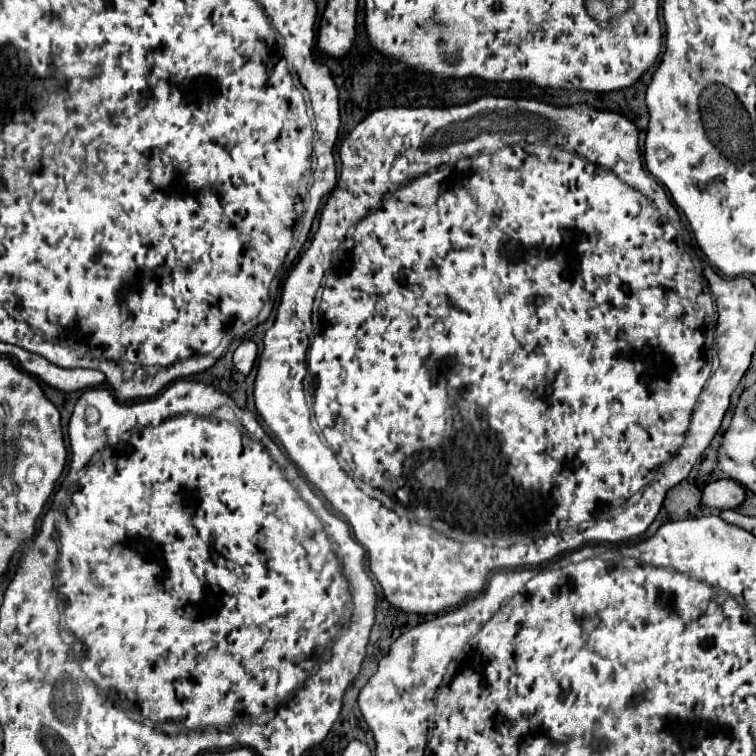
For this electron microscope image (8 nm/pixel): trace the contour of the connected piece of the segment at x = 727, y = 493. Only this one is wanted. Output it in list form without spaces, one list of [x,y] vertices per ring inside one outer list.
[[[729,478],[715,480],[707,484],[703,490],[703,504],[709,504],[721,510],[737,508],[743,500],[745,500],[745,488]]]

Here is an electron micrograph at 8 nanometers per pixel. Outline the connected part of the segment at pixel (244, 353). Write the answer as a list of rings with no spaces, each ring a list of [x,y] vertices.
[[[243,342],[233,352],[233,364],[241,374],[249,374],[257,358],[257,346],[255,342]]]

